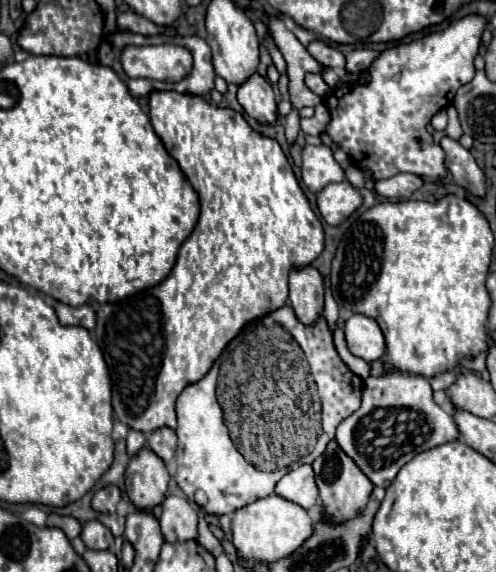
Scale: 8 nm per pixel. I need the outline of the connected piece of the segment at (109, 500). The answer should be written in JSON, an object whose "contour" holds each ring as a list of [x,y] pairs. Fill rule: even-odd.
{"contour":[[[107,485],[95,493],[93,509],[101,513],[115,513],[119,501],[121,501],[121,489],[117,485]]]}

